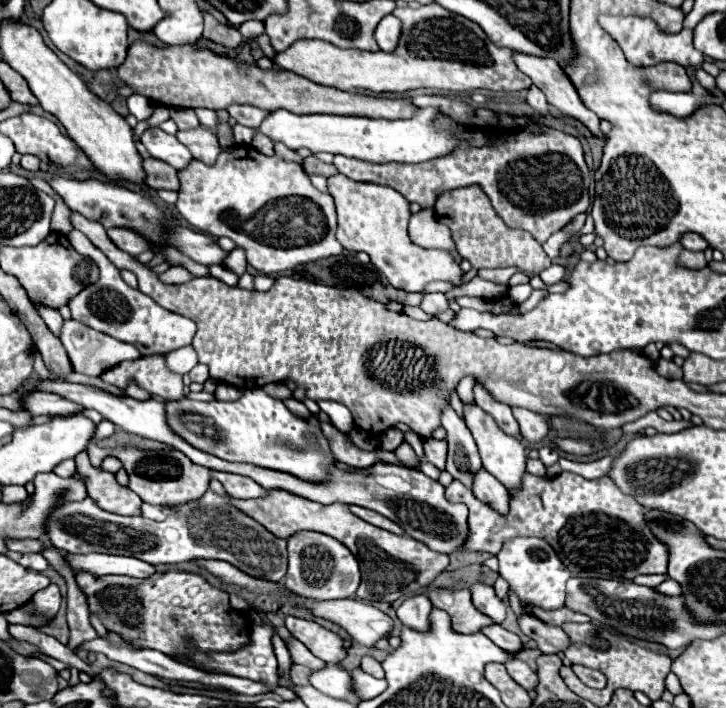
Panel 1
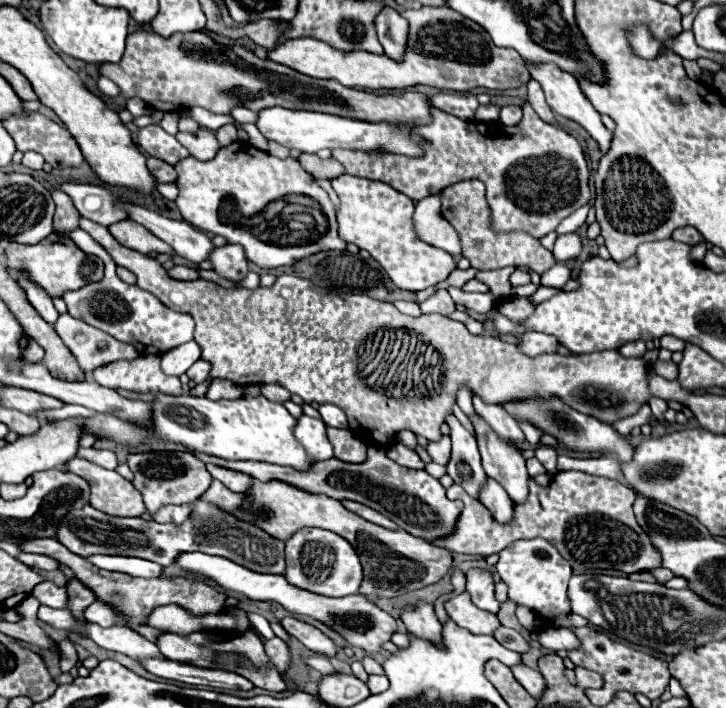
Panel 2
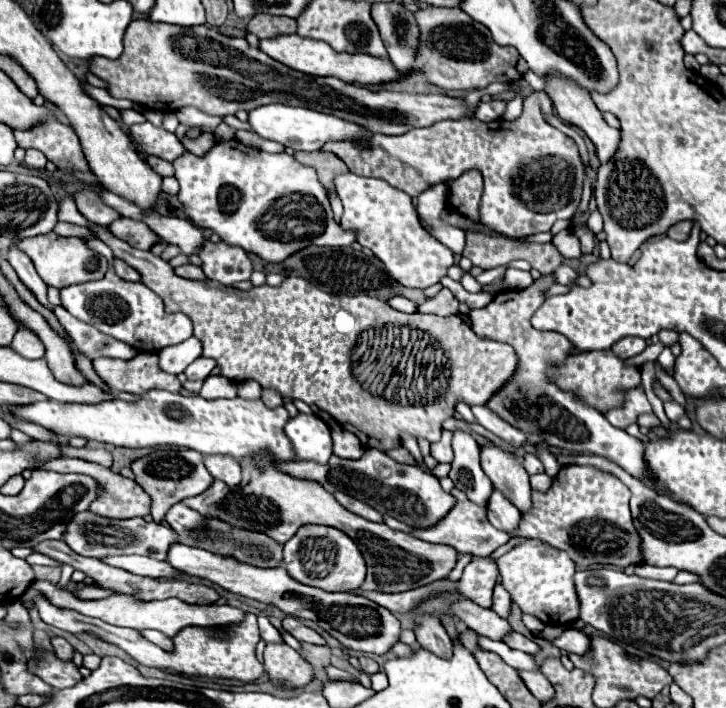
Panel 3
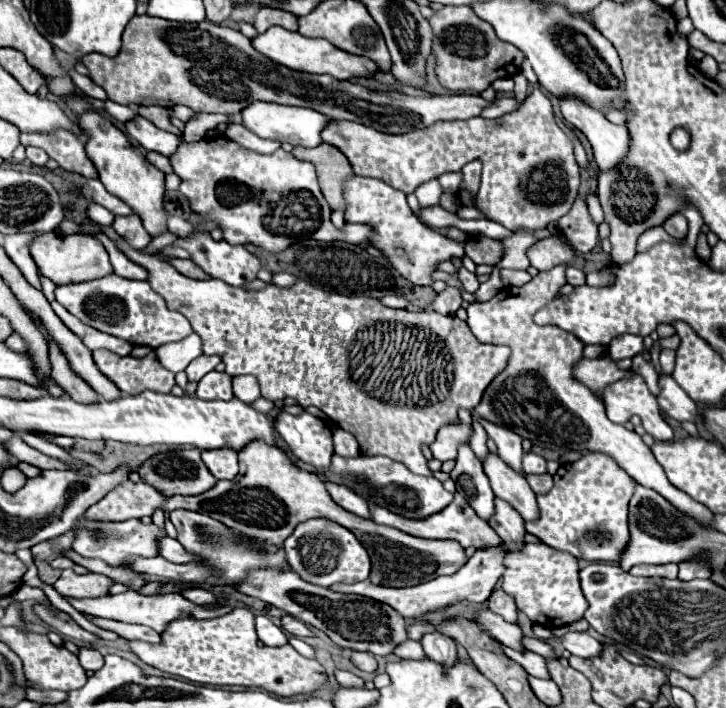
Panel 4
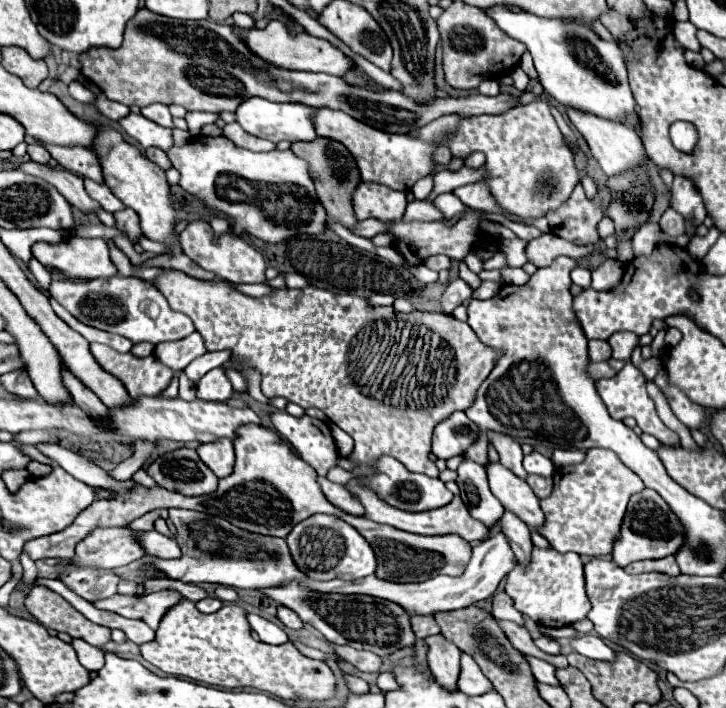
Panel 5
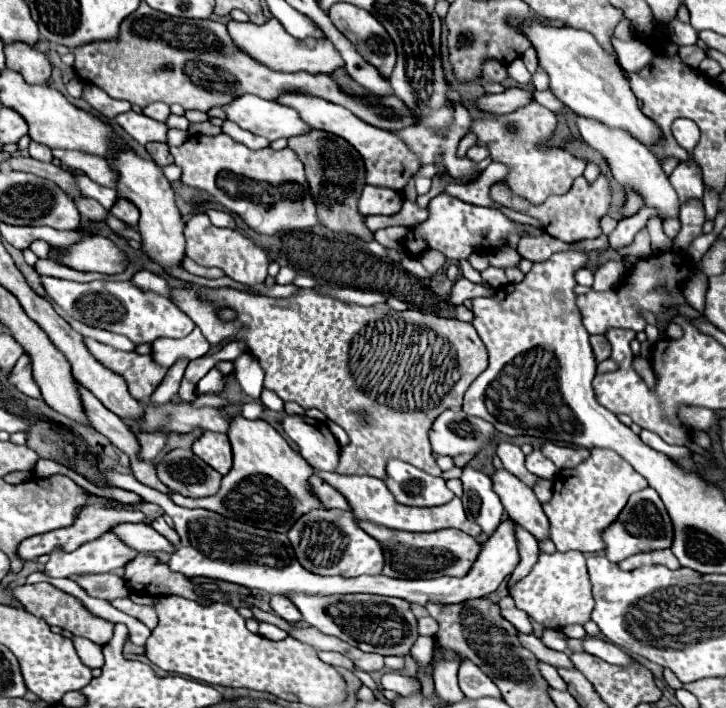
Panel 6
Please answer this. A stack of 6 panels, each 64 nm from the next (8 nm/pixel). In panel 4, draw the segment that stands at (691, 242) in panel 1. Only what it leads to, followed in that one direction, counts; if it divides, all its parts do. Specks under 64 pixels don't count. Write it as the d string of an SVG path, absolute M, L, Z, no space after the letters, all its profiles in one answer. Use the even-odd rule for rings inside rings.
M676 212L676 214L668 216L668 220L664 220L662 228L664 228L670 236L674 236L674 238L684 238L686 232L688 232L688 222L686 222L686 218L684 218L680 212Z

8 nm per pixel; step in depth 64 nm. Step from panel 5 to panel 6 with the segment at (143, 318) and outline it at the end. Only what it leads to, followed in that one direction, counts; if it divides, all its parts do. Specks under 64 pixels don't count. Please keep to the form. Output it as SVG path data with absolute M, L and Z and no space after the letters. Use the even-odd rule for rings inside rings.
M40 276L40 282L44 290L48 292L50 300L54 300L72 318L84 322L86 326L122 334L130 338L134 344L152 342L160 336L184 338L194 328L194 322L182 310L178 310L168 298L154 292L144 292L136 288L132 282L94 280L94 282L80 284L80 282L70 282L70 280L52 278L52 276Z

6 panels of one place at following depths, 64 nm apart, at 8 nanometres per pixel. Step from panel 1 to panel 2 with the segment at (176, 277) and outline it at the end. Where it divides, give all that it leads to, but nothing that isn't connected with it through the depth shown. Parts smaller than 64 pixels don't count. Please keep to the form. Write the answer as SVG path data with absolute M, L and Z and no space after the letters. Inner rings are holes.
M174 266L174 268L170 270L170 274L172 274L172 278L176 278L176 280L198 280L198 278L200 278L198 270L192 270L192 268L188 268L188 266Z

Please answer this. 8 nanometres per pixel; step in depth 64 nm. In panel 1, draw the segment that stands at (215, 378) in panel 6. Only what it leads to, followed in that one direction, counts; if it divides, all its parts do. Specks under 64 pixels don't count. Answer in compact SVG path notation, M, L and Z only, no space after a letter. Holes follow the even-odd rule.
M218 382L218 384L216 384L216 390L214 390L214 396L216 396L218 400L236 400L236 398L240 396L240 390L238 390L236 386Z

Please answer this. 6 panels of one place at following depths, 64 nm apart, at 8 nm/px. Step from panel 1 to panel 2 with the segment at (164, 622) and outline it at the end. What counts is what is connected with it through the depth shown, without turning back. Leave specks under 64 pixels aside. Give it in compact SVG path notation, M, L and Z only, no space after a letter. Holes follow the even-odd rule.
M44 538L44 540L32 540L28 544L22 544L24 552L34 552L34 554L46 554L52 556L54 560L66 564L76 578L86 584L90 590L94 590L94 594L108 602L114 604L122 614L126 614L130 618L130 628L134 628L136 632L144 634L148 640L154 640L156 634L160 634L160 630L148 628L144 626L144 618L146 614L160 604L180 604L182 608L190 610L192 614L206 614L206 612L220 612L224 610L224 600L226 594L218 592L216 588L200 582L200 580L188 580L188 578L134 578L128 574L120 574L120 572L104 572L102 568L96 568L94 564L88 564L86 558L76 556L74 552L70 552L68 548L64 548L64 544L60 544L56 538Z

